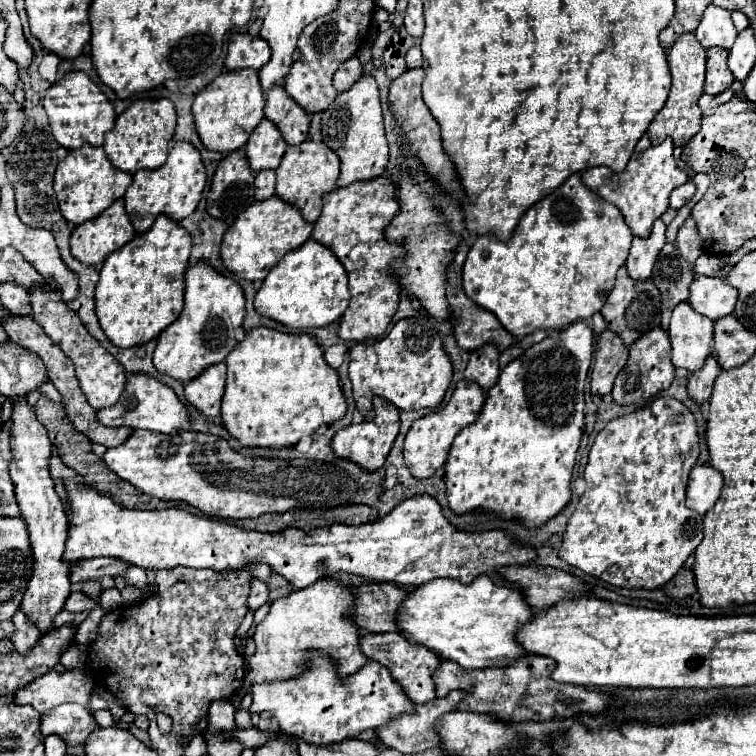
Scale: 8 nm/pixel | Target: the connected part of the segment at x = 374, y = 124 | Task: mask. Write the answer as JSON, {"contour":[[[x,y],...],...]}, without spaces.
{"contour":[[[361,73],[361,77],[347,91],[337,93],[335,101],[321,115],[323,143],[331,147],[341,159],[341,175],[337,179],[337,187],[347,187],[353,181],[383,175],[389,161],[389,147],[385,139],[379,87],[371,73]]]}

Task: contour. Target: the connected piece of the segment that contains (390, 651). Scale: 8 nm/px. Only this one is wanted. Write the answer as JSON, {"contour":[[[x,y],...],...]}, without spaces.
{"contour":[[[367,633],[361,637],[361,651],[369,659],[377,659],[377,663],[383,663],[391,669],[393,679],[405,687],[405,693],[413,703],[429,703],[437,699],[435,685],[433,685],[433,671],[441,667],[441,659],[435,651],[423,647],[421,643],[411,643],[403,633]]]}

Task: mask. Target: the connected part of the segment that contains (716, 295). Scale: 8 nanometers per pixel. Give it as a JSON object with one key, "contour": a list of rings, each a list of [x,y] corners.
{"contour":[[[695,277],[691,283],[691,295],[689,303],[691,307],[709,317],[709,319],[719,319],[729,313],[733,313],[737,301],[737,289],[731,287],[727,281],[721,277]]]}

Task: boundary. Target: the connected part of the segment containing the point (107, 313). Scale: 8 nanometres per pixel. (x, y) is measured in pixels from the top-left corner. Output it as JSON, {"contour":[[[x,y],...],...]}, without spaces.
{"contour":[[[159,215],[149,231],[137,233],[125,247],[113,251],[95,287],[95,307],[101,329],[117,347],[133,347],[155,339],[183,309],[183,273],[191,255],[191,235],[177,221]]]}

